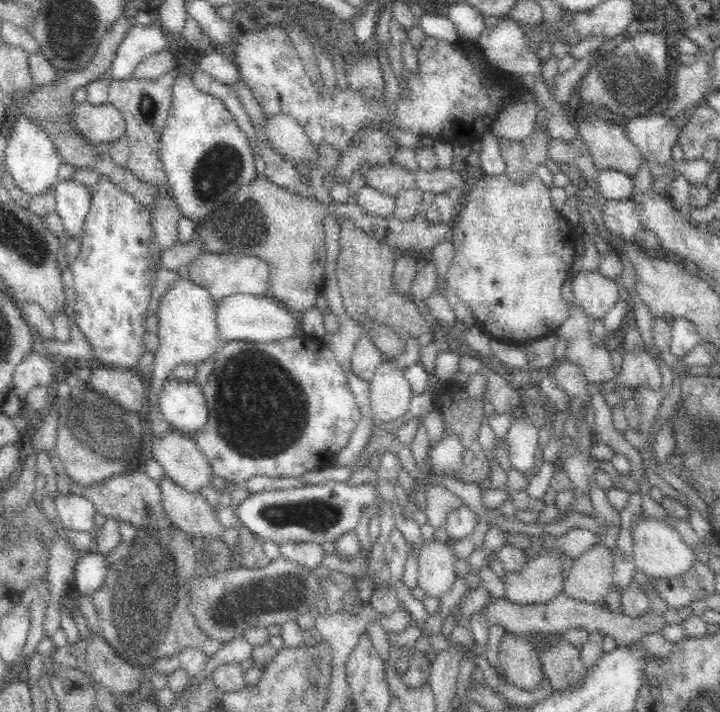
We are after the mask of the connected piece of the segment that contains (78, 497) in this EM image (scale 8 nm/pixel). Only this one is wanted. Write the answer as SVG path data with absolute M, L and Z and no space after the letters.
M56 493L53 498L55 500L55 512L64 530L93 534L94 516L96 513L84 493Z

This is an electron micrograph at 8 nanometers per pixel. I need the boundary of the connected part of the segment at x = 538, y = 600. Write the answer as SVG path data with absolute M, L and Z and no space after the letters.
M550 547L544 550L542 555L529 558L518 572L505 572L504 575L499 576L505 600L522 606L548 604L550 600L563 593L564 562L570 559L574 558L570 558L562 547Z

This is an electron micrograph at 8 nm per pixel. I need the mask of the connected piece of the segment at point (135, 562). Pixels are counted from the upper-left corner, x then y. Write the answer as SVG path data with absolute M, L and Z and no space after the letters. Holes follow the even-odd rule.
M173 523L161 530L136 529L136 536L132 544L127 548L128 553L124 554L114 562L107 565L107 573L98 586L98 590L90 597L93 599L94 609L99 618L99 627L102 629L104 638L120 657L138 664L142 668L152 666L157 660L166 656L178 655L184 648L198 648L206 658L212 658L222 646L228 642L212 638L196 621L191 612L191 587L194 576L209 576L216 572L230 572L238 569L236 565L236 551L229 547L221 536L203 536L202 534L189 534ZM202 547L208 547L218 555L218 560L211 566L203 566L197 563L195 554Z

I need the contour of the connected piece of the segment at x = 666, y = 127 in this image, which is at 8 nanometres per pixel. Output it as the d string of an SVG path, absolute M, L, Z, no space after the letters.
M687 115L678 117L636 116L623 121L624 131L642 155L655 164L670 166L672 147L679 145L680 138L689 124Z

